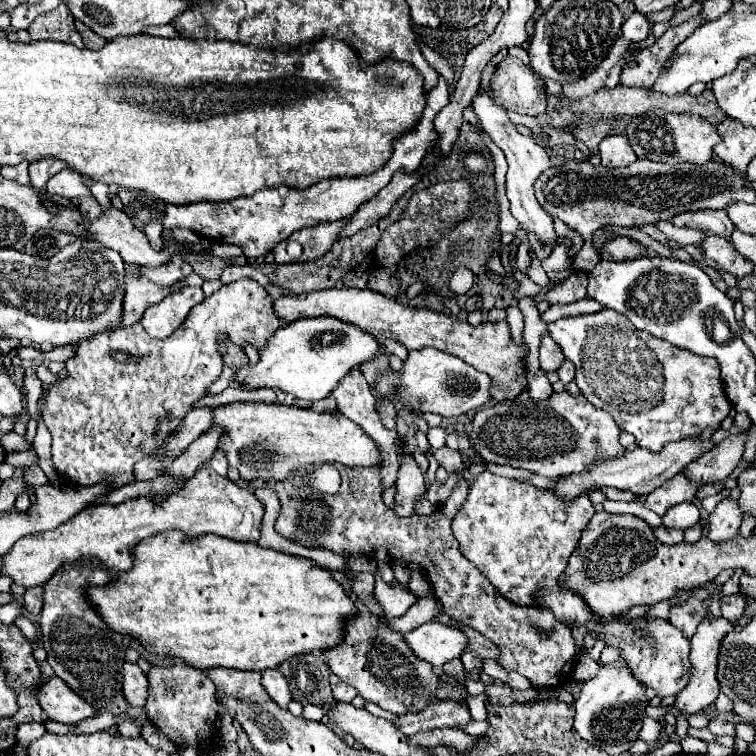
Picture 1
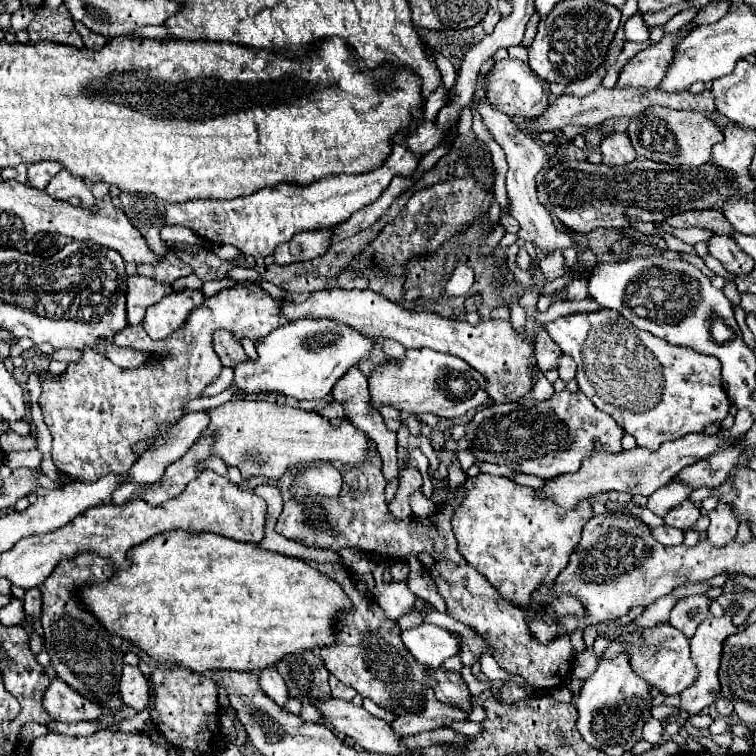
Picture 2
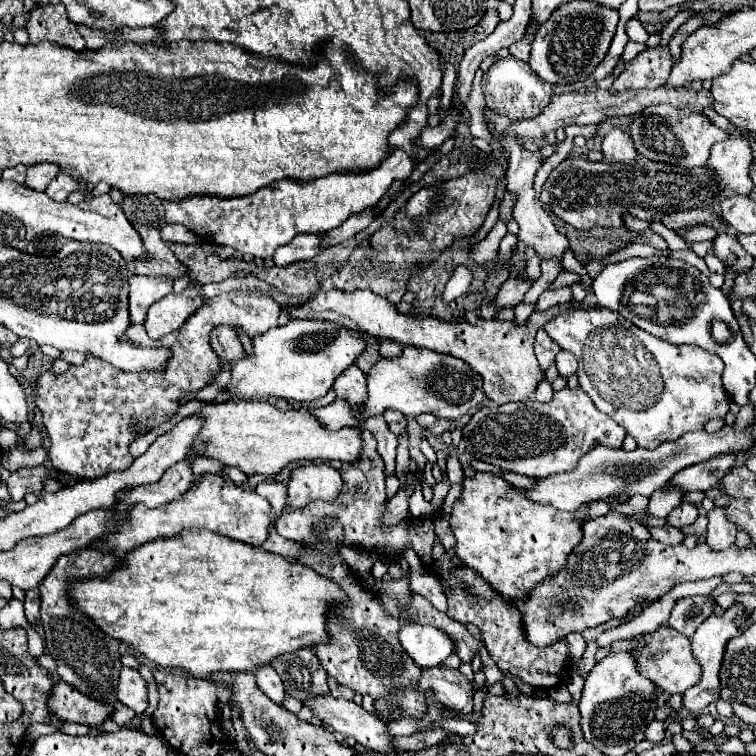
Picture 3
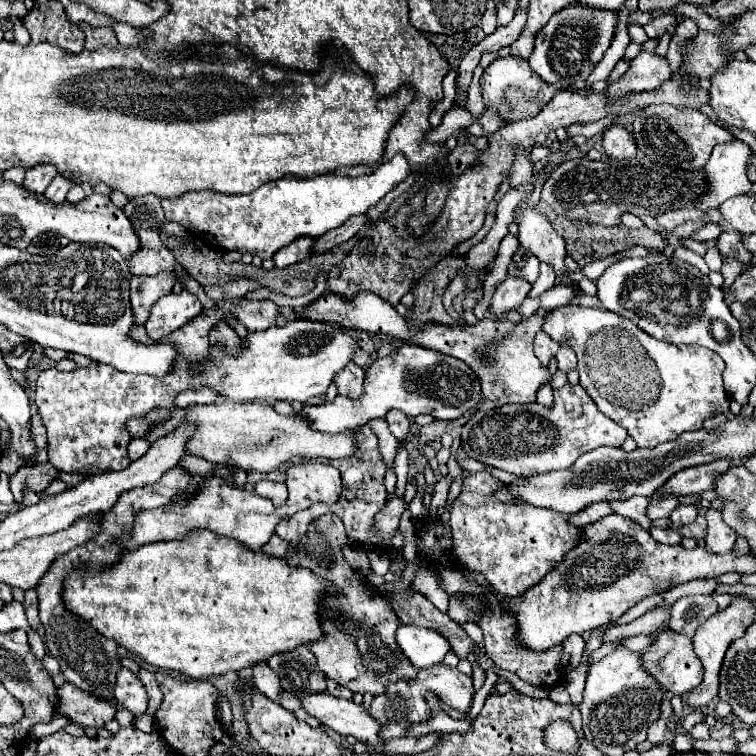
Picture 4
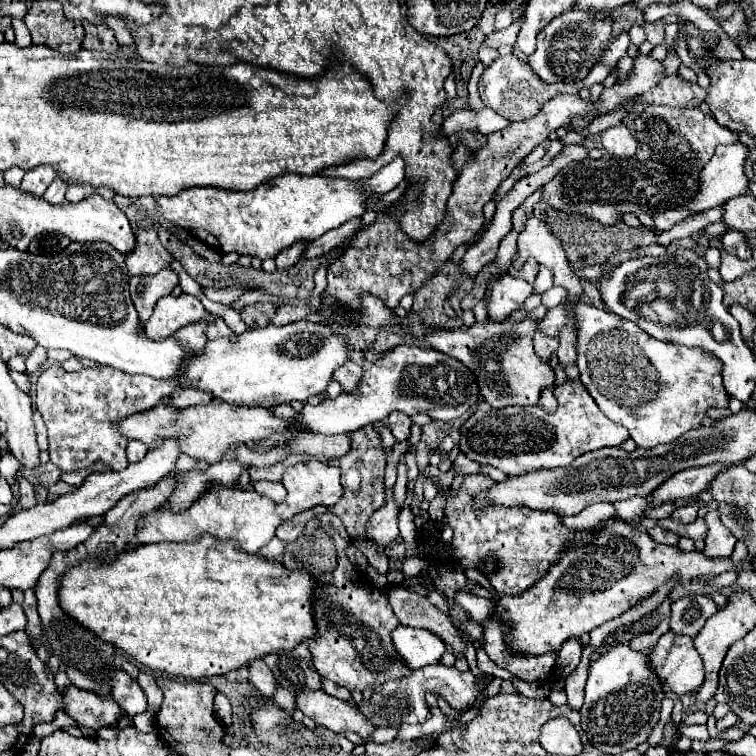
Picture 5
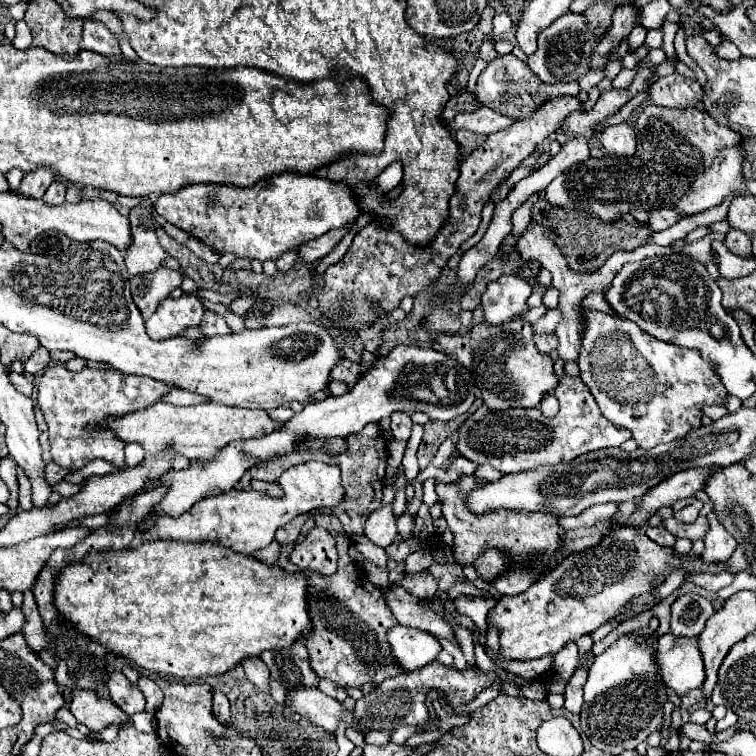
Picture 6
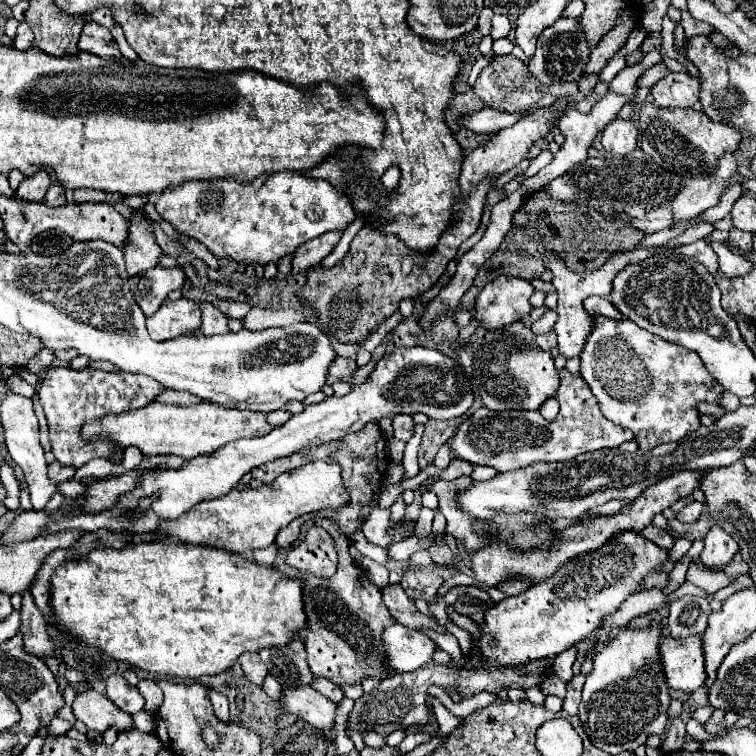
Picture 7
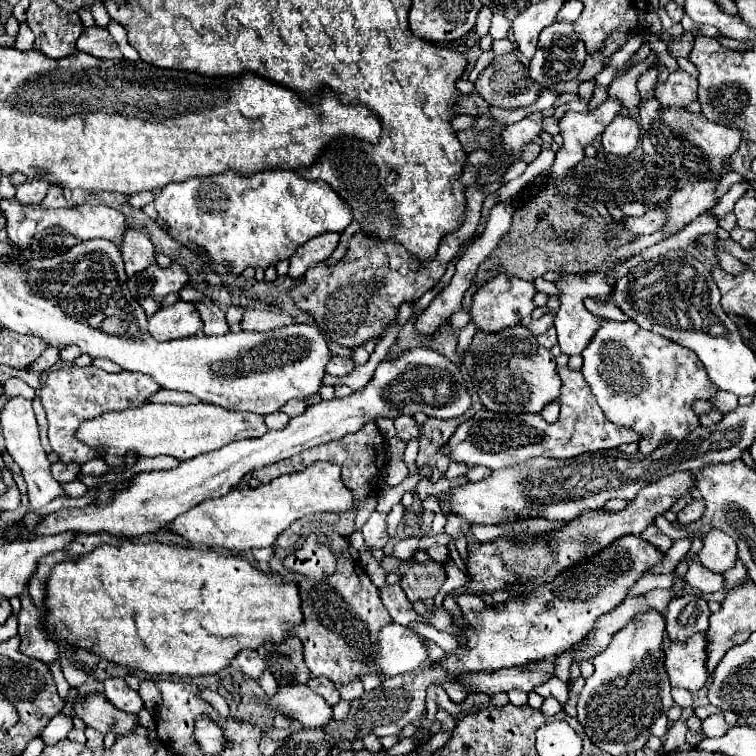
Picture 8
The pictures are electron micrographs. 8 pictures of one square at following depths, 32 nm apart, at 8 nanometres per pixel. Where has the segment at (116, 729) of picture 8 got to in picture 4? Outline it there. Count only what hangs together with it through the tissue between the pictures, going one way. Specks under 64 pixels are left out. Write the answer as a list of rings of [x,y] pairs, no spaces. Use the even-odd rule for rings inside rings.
[[[64,684],[58,688],[60,704],[58,712],[70,718],[74,724],[80,724],[84,728],[102,728],[106,722],[114,720],[116,704],[108,700],[100,700],[72,684]]]

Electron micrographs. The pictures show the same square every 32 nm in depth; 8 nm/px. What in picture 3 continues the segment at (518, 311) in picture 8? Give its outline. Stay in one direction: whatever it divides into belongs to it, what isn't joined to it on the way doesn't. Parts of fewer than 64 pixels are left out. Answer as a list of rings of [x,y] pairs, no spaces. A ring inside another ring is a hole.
[[[508,278],[500,288],[498,294],[494,298],[494,308],[496,310],[504,310],[504,308],[514,308],[524,300],[524,294],[528,292],[530,282],[526,280],[516,280],[516,278]]]

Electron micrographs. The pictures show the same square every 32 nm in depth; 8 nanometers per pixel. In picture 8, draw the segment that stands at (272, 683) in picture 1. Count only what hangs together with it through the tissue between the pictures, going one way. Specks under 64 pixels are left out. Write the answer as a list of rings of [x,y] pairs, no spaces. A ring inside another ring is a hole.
[[[242,650],[242,652],[238,652],[238,656],[236,656],[236,662],[238,662],[238,666],[242,668],[242,672],[244,674],[248,674],[250,678],[254,678],[254,680],[258,680],[258,676],[264,672],[264,660],[258,656],[258,652],[256,650]]]

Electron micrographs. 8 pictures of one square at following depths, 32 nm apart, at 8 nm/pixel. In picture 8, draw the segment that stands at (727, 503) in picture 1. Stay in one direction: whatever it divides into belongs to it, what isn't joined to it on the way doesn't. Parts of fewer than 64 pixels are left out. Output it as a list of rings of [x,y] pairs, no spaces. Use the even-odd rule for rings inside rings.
[[[712,528],[704,538],[704,548],[700,550],[698,558],[702,566],[706,566],[710,572],[724,574],[736,564],[736,550],[736,542],[730,536],[726,536],[718,528]]]

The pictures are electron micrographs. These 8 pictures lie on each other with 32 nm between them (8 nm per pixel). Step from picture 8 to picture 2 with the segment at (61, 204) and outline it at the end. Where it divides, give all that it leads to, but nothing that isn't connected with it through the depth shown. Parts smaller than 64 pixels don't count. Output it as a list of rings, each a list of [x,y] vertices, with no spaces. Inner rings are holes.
[[[60,170],[50,184],[46,186],[46,194],[50,194],[56,200],[68,200],[70,196],[80,196],[82,204],[89,208],[94,208],[95,198],[90,192],[90,186],[84,180],[76,180],[70,172]]]

